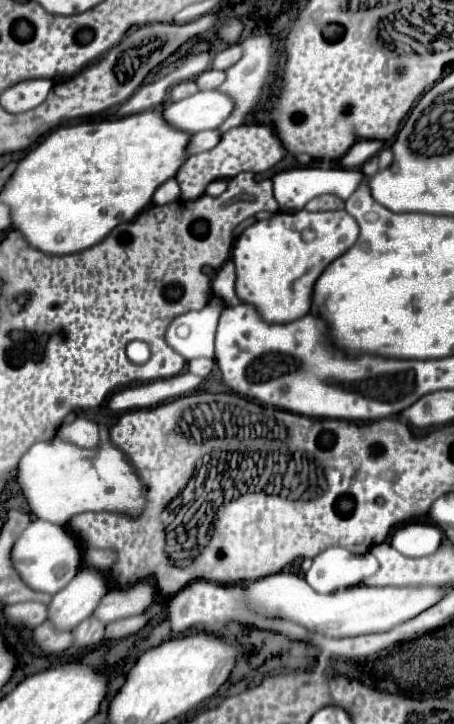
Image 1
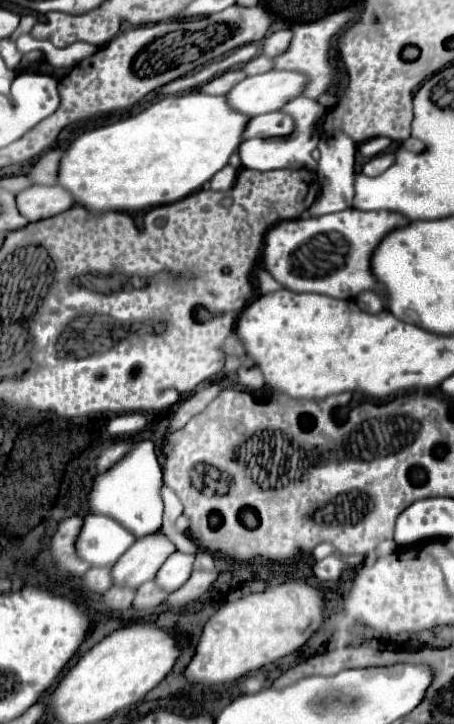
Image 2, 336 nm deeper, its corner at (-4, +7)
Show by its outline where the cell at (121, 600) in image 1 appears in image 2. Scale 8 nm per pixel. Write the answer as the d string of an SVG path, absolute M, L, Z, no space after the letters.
M175 552L173 556L169 556L169 560L161 566L161 572L157 572L155 582L165 588L167 592L175 592L179 590L191 576L193 572L193 562L195 556L191 554L183 554L183 552Z

